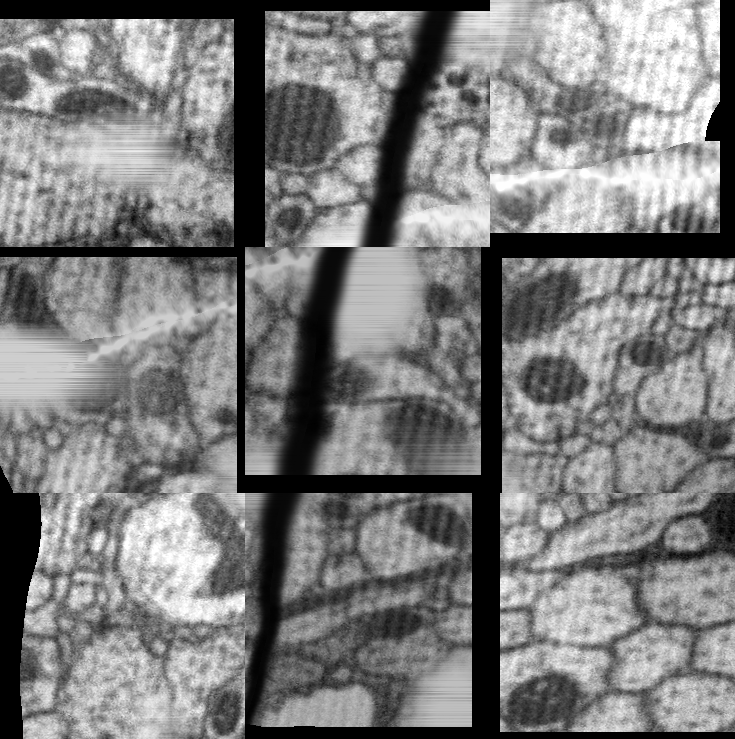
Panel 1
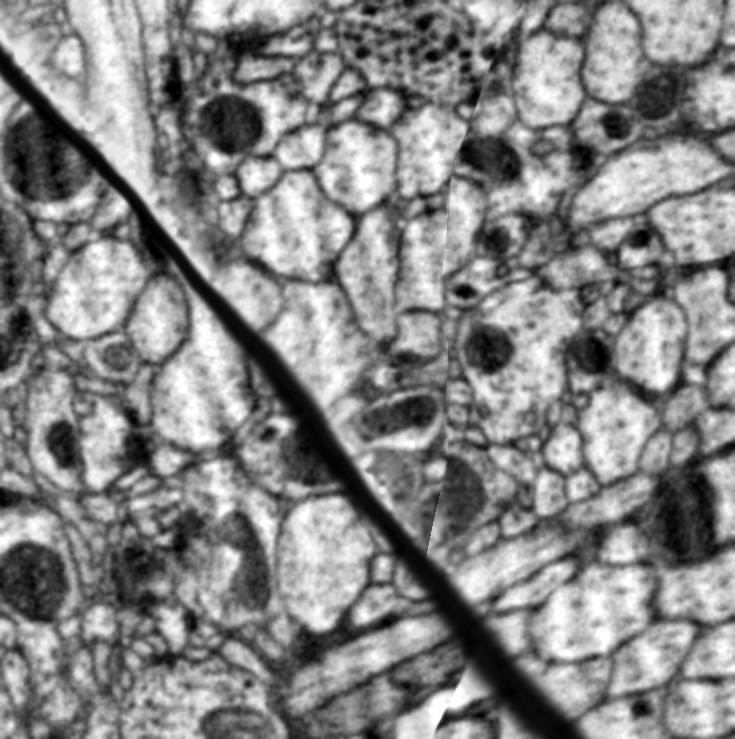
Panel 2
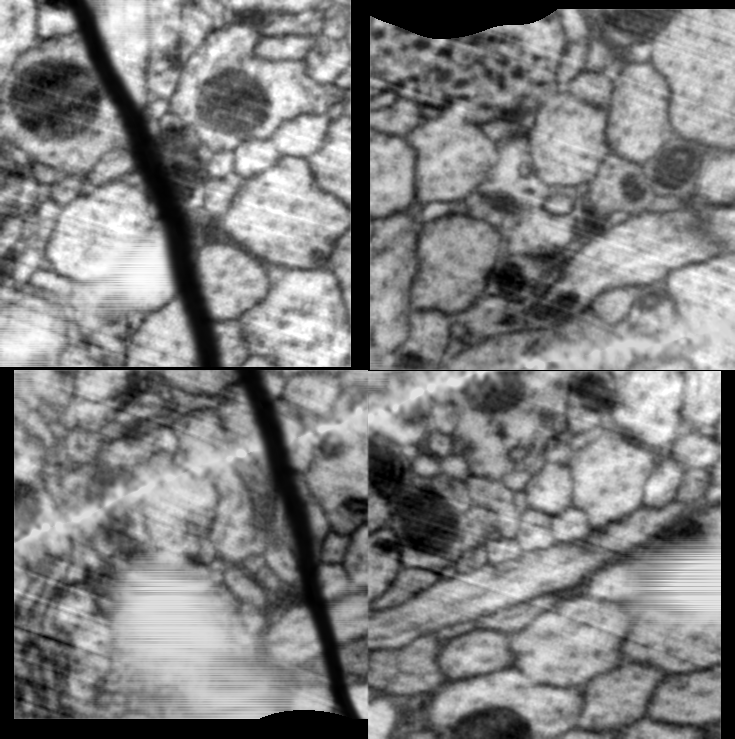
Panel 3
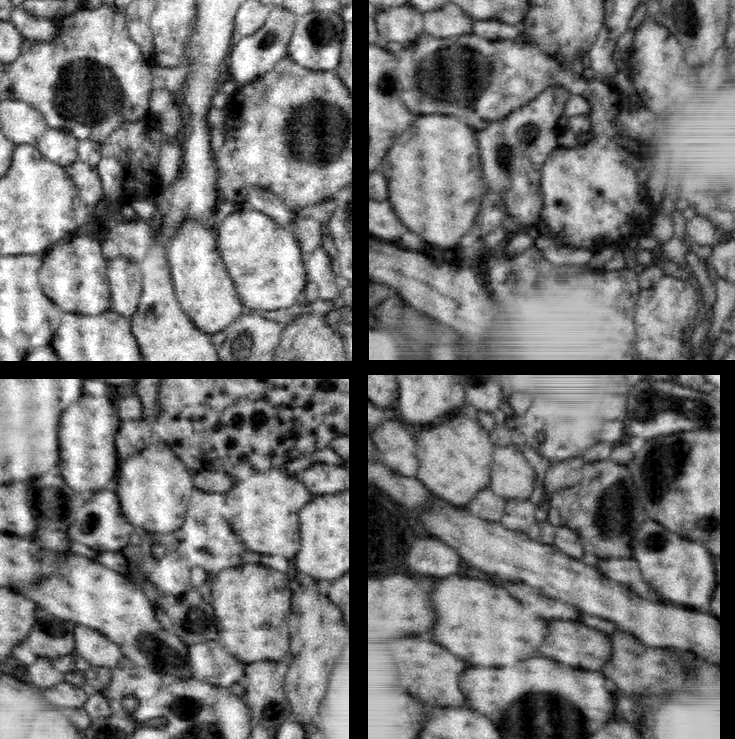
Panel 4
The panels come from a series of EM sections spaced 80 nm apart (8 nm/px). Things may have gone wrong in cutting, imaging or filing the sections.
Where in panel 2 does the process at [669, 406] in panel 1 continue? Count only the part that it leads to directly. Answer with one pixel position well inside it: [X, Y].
[651, 347]

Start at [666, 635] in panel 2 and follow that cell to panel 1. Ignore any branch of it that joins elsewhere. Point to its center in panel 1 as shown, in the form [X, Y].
[659, 651]

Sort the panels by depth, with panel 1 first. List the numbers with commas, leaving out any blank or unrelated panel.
1, 4, 3, 2

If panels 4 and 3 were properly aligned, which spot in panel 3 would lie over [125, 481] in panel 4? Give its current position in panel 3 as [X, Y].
[600, 143]

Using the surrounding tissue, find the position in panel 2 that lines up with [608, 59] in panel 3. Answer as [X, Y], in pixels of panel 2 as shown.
[582, 0]

